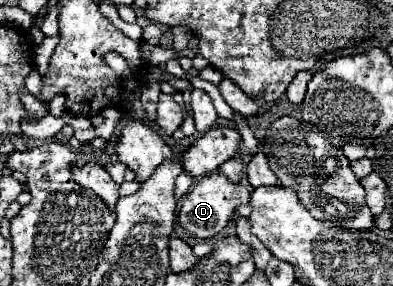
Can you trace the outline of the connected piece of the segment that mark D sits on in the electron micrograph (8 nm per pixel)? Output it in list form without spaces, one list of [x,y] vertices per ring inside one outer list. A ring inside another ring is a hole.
[[[210,173],[210,175],[204,175],[190,193],[184,195],[182,199],[182,207],[178,211],[178,225],[190,235],[190,237],[196,237],[196,239],[212,239],[216,237],[230,221],[234,209],[242,203],[248,203],[250,201],[250,191],[240,185],[240,183],[232,183],[228,181],[222,173]]]

